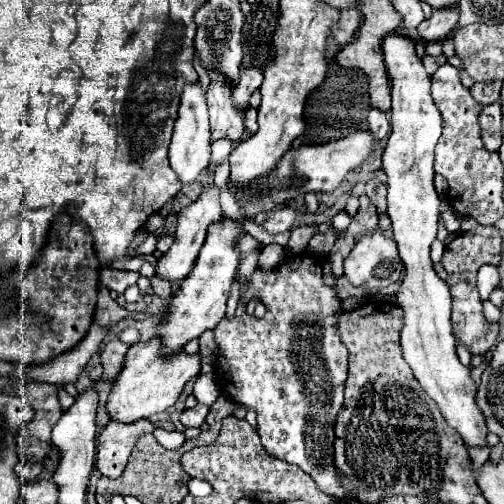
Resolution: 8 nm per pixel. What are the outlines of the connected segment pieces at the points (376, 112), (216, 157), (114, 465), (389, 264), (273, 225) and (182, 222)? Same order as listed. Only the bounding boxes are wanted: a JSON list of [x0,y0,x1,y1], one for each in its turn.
[[369,108,389,140],[207,140,233,182],[97,420,153,478],[345,230,403,290],[265,206,299,234],[157,188,223,282]]

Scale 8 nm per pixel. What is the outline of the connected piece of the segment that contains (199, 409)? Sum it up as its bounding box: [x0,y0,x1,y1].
[181,404,209,428]

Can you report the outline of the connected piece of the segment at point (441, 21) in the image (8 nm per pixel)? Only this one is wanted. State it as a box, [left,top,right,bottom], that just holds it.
[417,8,459,42]

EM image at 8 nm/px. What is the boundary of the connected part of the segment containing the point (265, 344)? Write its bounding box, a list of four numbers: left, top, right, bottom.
[215,254,347,498]

